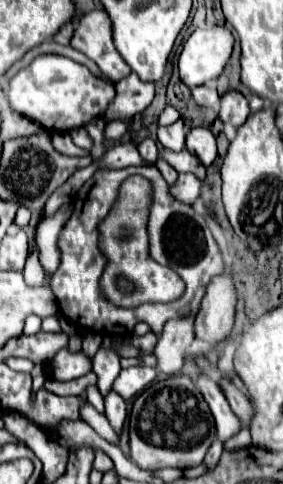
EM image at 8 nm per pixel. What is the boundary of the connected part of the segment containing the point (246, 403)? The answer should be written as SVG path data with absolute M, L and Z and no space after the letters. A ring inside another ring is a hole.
M220 382L220 386L230 402L232 412L238 416L244 428L250 428L250 422L254 418L254 406L250 398L244 394L244 390L240 390L240 386L232 386L232 382Z

